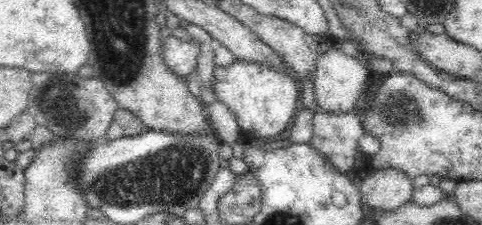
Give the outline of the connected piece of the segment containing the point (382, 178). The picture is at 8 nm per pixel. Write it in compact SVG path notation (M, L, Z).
M394 167L373 170L358 183L361 201L368 207L395 209L409 201L414 191L414 181L407 174Z

